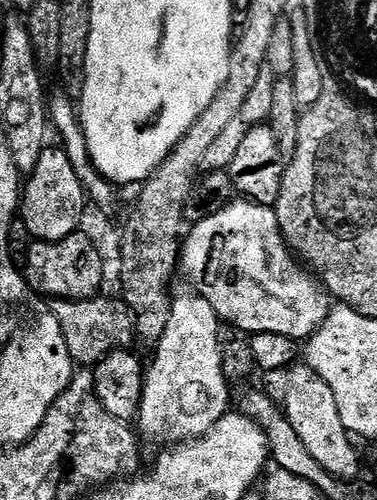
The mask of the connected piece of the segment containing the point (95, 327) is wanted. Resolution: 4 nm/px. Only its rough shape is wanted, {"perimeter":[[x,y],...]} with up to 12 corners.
{"perimeter":[[119,299],[56,300],[51,310],[77,365],[133,347]]}

